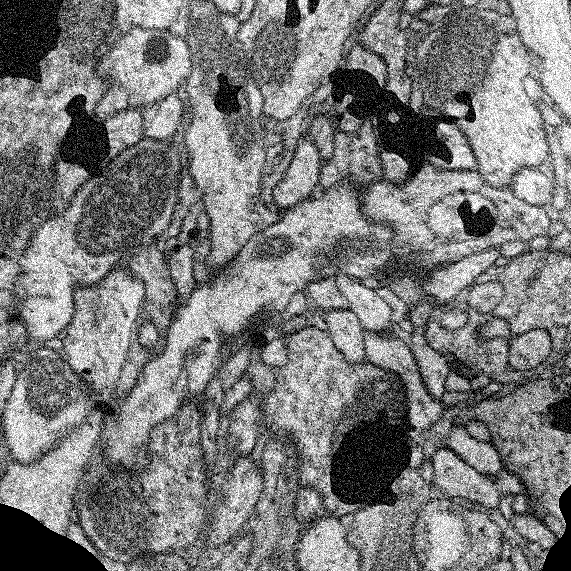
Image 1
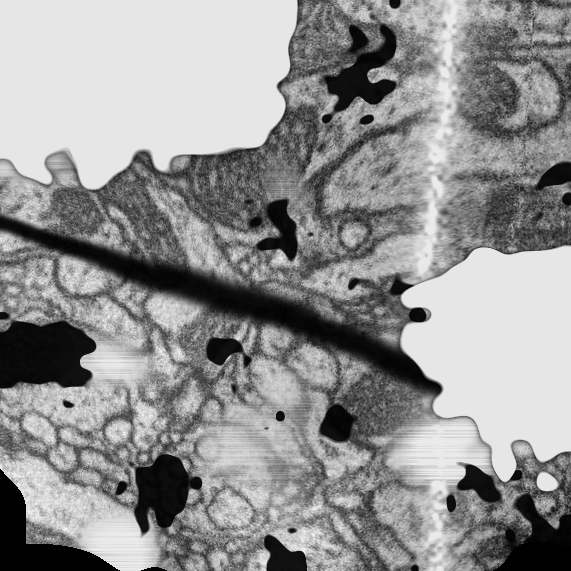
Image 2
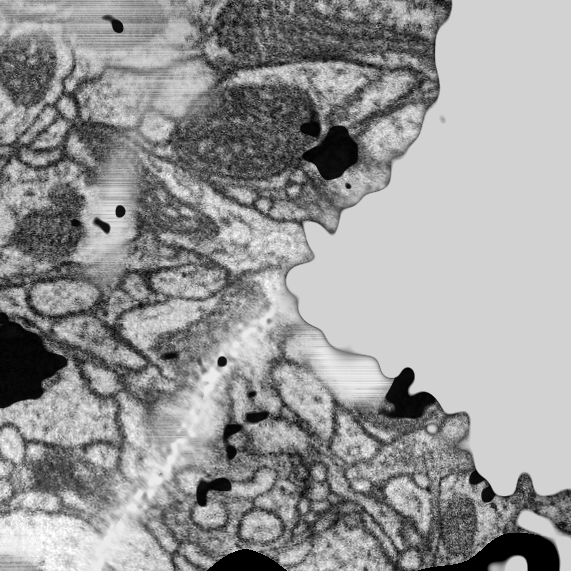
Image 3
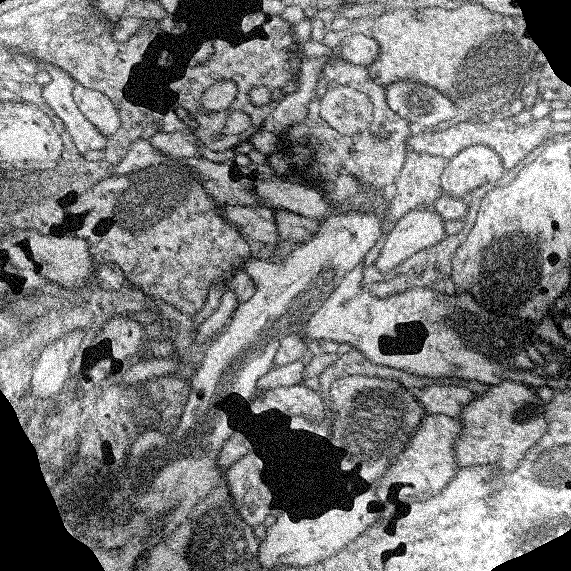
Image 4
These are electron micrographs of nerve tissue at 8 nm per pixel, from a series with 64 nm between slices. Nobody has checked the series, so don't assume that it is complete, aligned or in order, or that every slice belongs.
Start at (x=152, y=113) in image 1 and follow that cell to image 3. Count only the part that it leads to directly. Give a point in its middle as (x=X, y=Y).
(x=155, y=127)

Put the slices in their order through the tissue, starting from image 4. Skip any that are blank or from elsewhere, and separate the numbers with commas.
4, 1, 2, 3

